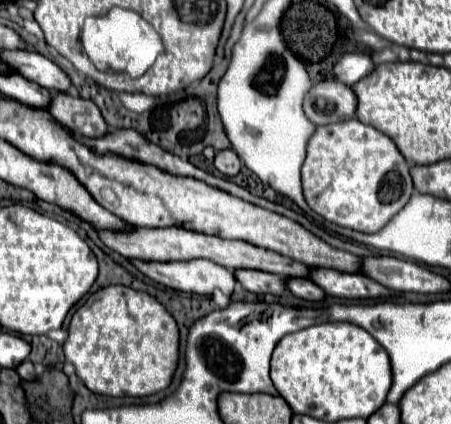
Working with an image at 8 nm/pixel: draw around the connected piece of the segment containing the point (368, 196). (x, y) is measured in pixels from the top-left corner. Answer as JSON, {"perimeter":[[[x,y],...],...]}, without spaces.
{"perimeter":[[[357,119],[317,127],[301,169],[307,205],[323,219],[361,233],[375,233],[409,201],[413,181],[395,143]]]}

